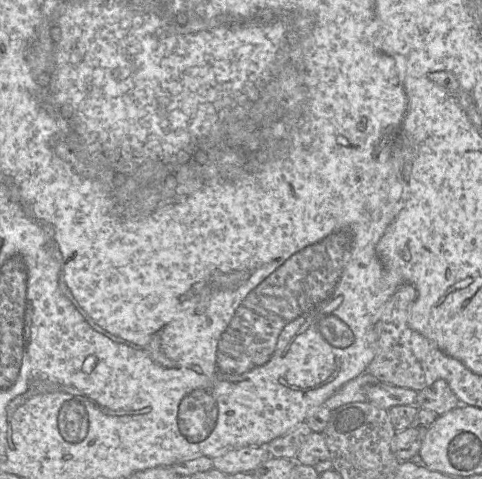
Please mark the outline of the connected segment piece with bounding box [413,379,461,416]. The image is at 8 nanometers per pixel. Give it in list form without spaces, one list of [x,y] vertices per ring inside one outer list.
[[[441,379],[430,387],[417,393],[416,406],[419,409],[431,410],[442,416],[461,405],[459,399],[449,387],[448,383]]]

